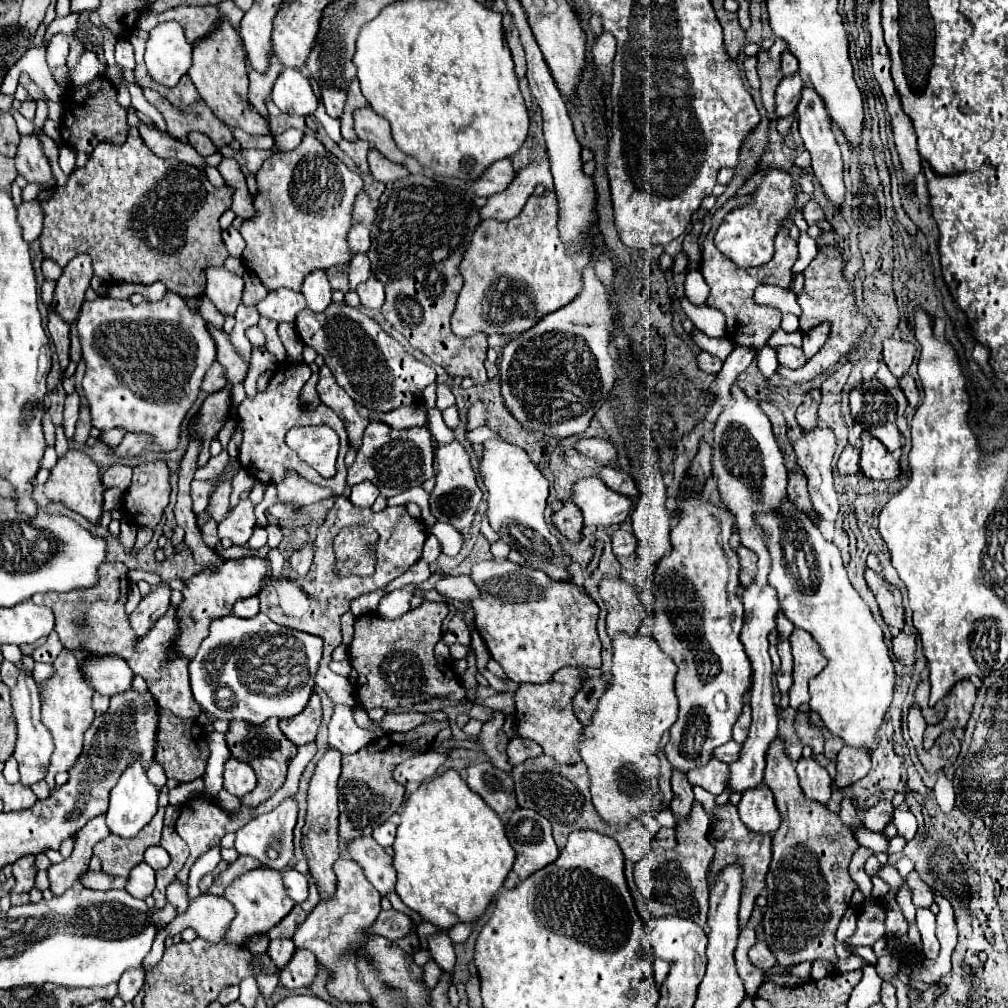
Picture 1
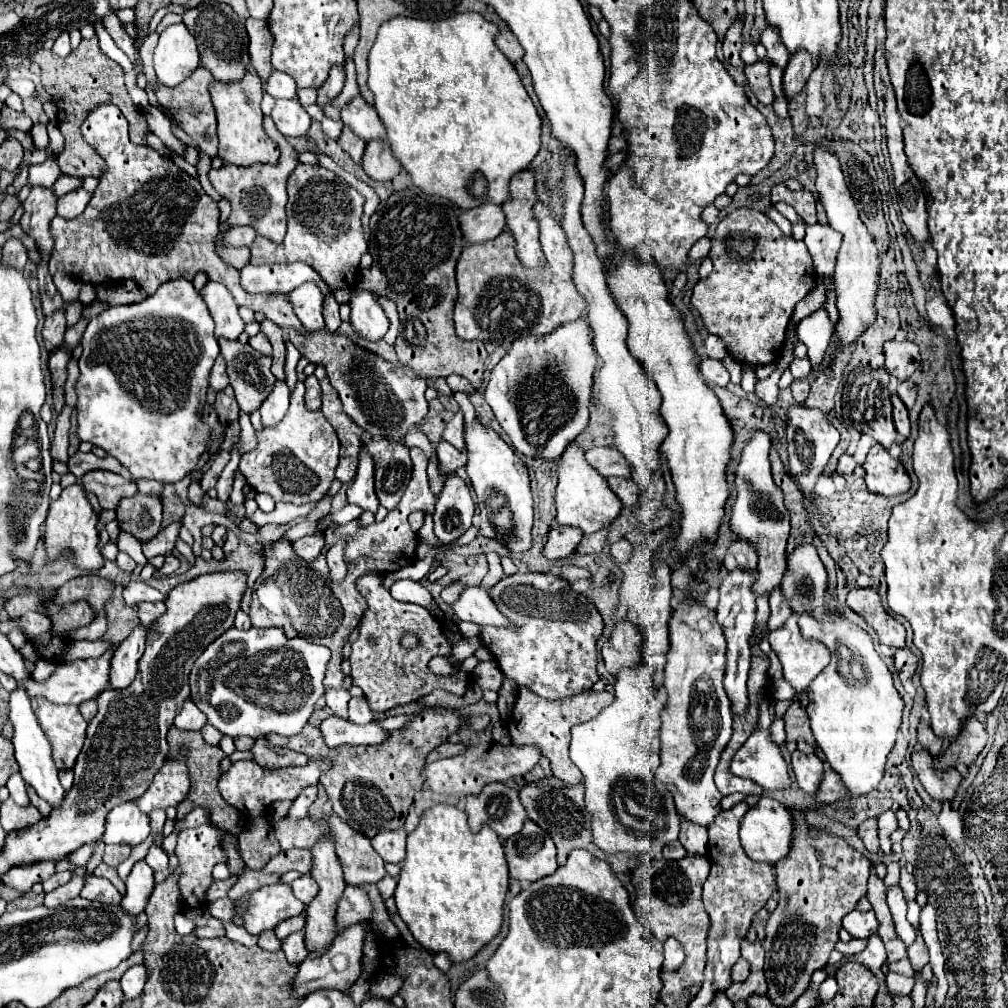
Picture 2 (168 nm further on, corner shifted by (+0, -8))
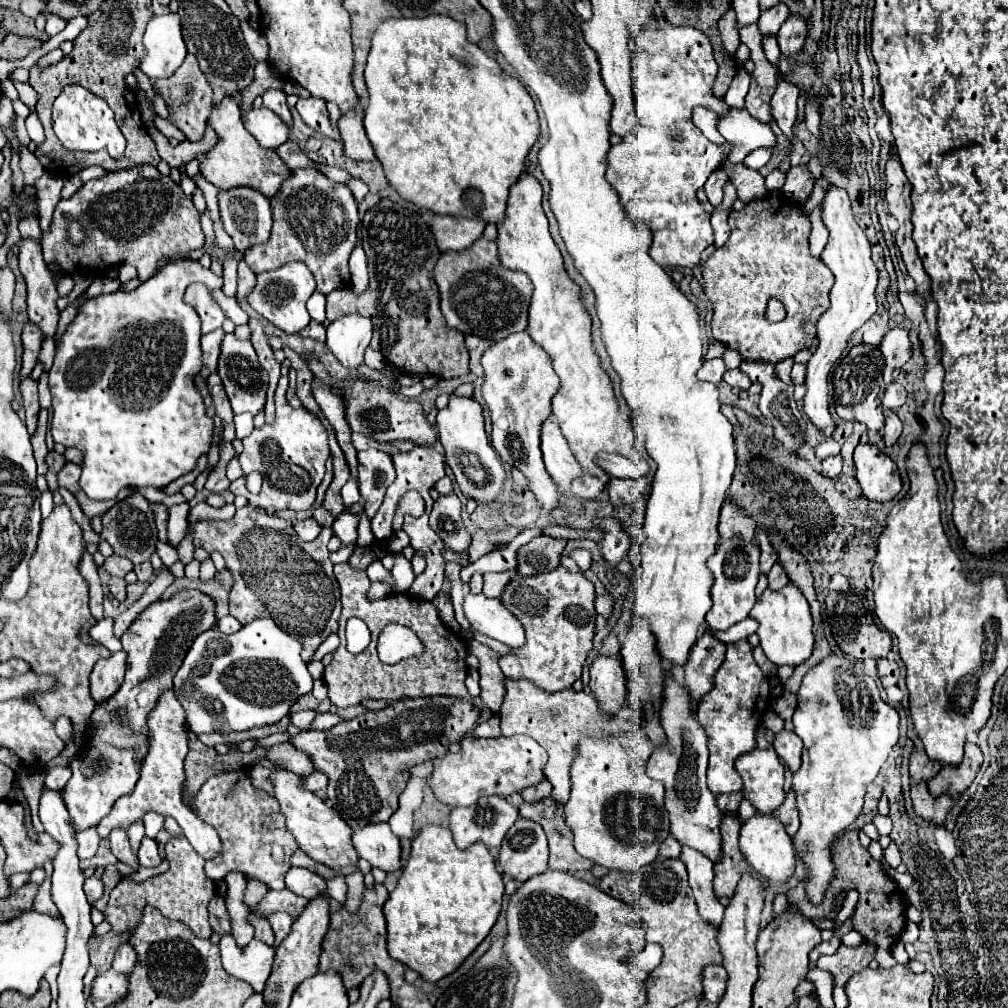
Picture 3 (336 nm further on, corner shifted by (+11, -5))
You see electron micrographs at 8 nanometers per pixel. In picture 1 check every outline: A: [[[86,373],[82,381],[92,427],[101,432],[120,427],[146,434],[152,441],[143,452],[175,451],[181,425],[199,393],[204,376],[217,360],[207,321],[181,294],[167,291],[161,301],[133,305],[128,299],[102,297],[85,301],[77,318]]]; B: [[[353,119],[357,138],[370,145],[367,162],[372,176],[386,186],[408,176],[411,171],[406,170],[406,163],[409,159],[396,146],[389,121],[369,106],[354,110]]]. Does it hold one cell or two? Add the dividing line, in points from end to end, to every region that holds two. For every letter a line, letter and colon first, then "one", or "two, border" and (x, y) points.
A: one
B: two, border (370, 148), (377, 148), (390, 160), (405, 164)

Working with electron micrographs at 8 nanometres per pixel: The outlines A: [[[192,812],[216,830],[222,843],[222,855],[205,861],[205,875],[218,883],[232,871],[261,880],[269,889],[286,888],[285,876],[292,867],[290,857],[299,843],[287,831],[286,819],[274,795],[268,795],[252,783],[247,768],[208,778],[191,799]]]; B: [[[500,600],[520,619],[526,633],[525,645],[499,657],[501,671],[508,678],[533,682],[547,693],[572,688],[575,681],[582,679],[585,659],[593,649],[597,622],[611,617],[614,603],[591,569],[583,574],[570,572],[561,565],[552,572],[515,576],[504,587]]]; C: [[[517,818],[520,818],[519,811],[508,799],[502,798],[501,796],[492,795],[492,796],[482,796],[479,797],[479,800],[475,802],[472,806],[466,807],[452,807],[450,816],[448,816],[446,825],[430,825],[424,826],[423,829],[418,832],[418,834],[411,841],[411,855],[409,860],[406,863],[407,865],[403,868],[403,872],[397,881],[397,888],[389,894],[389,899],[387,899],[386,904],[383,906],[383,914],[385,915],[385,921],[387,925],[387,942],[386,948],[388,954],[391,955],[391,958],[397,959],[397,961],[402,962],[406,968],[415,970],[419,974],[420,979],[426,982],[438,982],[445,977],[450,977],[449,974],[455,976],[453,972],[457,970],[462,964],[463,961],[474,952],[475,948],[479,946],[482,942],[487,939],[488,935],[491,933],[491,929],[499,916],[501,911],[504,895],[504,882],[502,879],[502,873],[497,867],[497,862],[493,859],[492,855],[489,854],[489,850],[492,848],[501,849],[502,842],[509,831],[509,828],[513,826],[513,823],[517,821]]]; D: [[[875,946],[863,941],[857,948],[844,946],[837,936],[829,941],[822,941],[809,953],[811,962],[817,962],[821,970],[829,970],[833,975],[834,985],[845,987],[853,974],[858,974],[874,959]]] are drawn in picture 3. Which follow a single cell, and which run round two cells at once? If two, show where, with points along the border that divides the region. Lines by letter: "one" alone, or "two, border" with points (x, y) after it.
A: one
B: two, border (584, 574), (594, 588), (594, 607), (599, 619)
C: two, border (446, 824), (451, 832), (453, 841), (460, 848), (480, 842), (488, 850)
D: two, border (840, 943), (832, 954), (824, 954), (817, 961)

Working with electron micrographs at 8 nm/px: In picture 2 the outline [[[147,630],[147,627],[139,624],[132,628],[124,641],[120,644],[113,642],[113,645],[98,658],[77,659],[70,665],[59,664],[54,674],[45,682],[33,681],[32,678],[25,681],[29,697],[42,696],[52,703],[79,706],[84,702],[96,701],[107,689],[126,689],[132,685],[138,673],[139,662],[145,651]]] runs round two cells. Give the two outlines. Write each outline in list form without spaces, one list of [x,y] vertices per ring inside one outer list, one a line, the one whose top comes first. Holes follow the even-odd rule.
[[[139,624],[118,644],[118,649],[111,660],[111,688],[126,689],[134,682],[140,659],[145,651],[147,630],[147,627]]]
[[[113,642],[113,645],[98,658],[77,659],[70,665],[59,664],[59,667],[55,668],[54,674],[51,674],[51,677],[47,678],[45,682],[33,681],[32,678],[25,681],[29,697],[42,696],[52,703],[77,706],[84,702],[96,701],[103,691],[111,688],[111,660],[116,649],[118,649],[118,643]]]

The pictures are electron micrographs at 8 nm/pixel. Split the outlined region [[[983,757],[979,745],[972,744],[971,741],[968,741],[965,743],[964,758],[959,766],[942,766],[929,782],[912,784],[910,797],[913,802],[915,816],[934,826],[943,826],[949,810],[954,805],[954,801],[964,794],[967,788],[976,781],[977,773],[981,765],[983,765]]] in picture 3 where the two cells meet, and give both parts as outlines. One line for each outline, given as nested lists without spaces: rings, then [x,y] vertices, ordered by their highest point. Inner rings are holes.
[[[971,741],[965,743],[964,758],[957,767],[942,766],[934,777],[926,782],[929,794],[948,796],[951,799],[958,799],[976,781],[977,773],[983,765],[983,754],[979,745]]]
[[[926,782],[912,784],[910,797],[913,802],[915,816],[934,826],[943,826],[949,810],[954,805],[954,799],[944,795],[934,798],[929,794]]]

